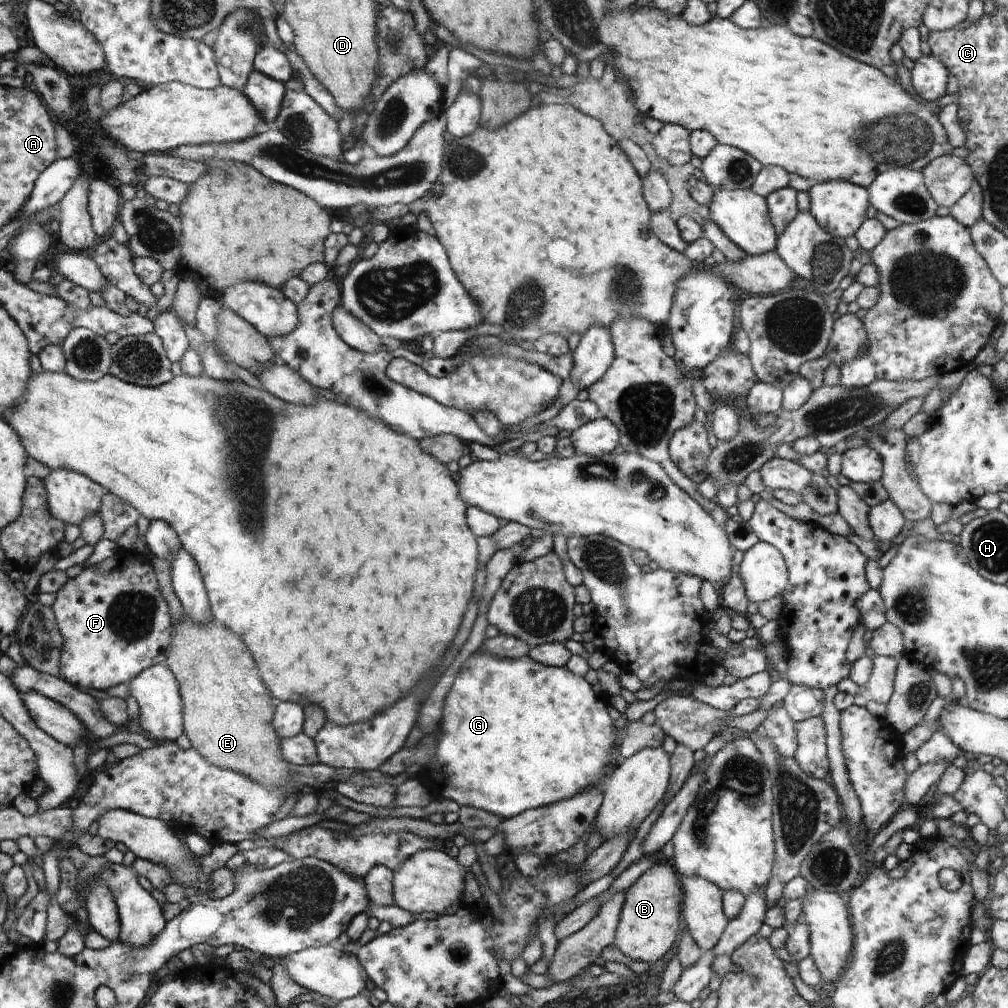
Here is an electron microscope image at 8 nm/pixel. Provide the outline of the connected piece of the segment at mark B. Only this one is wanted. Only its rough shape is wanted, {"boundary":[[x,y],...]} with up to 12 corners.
{"boundary":[[657,862],[625,891],[613,943],[667,958],[681,931],[678,872]]}

